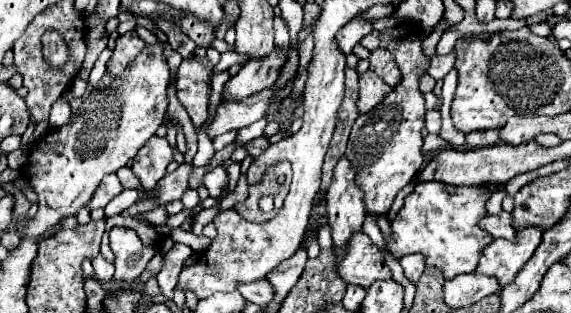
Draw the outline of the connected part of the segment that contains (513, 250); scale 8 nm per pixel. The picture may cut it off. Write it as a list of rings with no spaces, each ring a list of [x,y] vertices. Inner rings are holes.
[[[520,229],[516,241],[494,239],[484,249],[476,273],[492,275],[500,281],[500,285],[508,285],[524,267],[524,263],[534,255],[542,233],[544,229]]]

